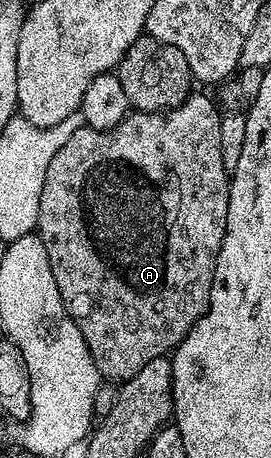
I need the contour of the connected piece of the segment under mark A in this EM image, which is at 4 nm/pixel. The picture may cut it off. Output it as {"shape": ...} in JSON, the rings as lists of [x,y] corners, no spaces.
{"shape":[[[198,91],[191,92],[186,101],[175,109],[163,113],[131,112],[116,127],[111,129],[92,129],[84,127],[56,151],[52,163],[48,163],[48,175],[44,175],[44,191],[40,191],[40,211],[36,230],[48,251],[48,263],[52,263],[52,275],[56,275],[56,287],[60,287],[60,299],[70,318],[80,327],[90,358],[96,363],[99,378],[110,383],[127,381],[144,363],[165,357],[188,335],[188,331],[206,313],[210,306],[210,292],[214,282],[216,263],[220,247],[224,243],[228,223],[228,203],[230,202],[231,174],[220,159],[220,112],[213,96],[205,97]]]}

